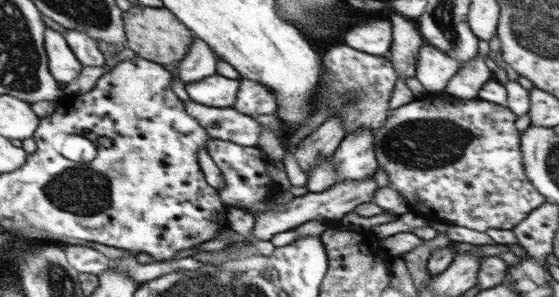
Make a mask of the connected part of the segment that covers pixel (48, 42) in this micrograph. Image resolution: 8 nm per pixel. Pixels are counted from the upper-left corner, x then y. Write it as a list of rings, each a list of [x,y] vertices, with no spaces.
[[[46,27],[44,35],[48,67],[52,77],[55,77],[57,82],[69,84],[80,75],[83,65],[72,53],[63,34]]]

